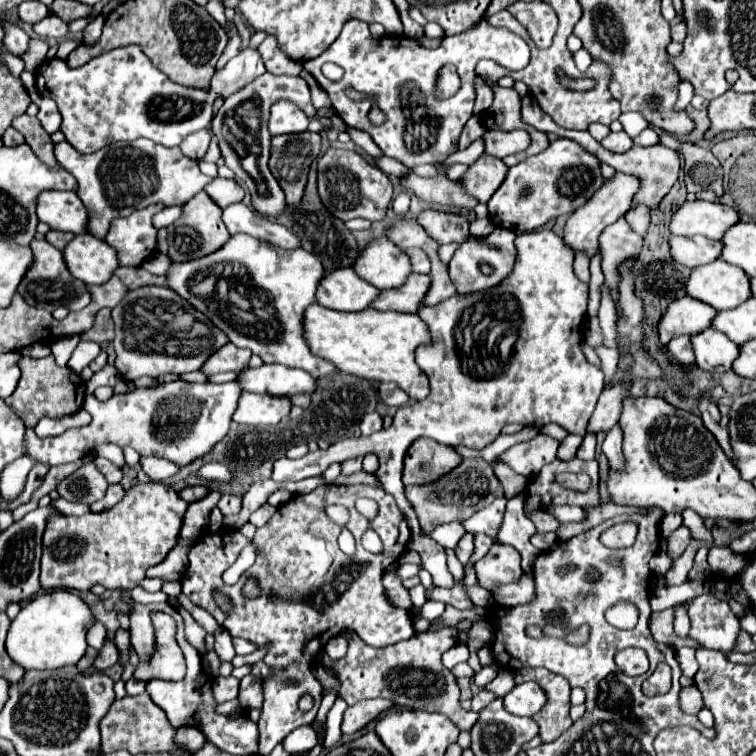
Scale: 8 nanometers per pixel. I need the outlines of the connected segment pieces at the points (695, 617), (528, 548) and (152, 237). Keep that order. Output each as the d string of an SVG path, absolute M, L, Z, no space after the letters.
M711 592L701 594L689 602L689 636L705 648L729 652L735 646L739 634L739 620L731 612L729 604L717 600Z
M525 490L509 498L505 520L499 530L499 540L515 546L521 554L523 572L533 574L533 562L535 562L535 556L539 556L539 550L529 542L529 538L536 533L536 528L529 518L522 517L523 496L525 496Z
M153 204L111 222L107 244L117 250L121 266L141 266L151 254L155 254L157 228L153 226L153 216L161 208L161 204Z

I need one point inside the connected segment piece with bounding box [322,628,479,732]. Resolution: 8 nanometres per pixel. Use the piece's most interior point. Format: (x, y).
(410, 673)

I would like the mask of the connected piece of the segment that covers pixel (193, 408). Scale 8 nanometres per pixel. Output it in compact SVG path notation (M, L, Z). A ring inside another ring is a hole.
M173 380L163 382L157 388L133 388L127 394L115 394L105 402L87 394L83 408L91 414L91 424L65 430L63 434L51 438L39 438L33 428L27 428L25 458L29 458L31 464L69 464L89 454L95 444L113 442L121 448L131 446L141 456L167 458L183 468L209 454L211 448L227 434L241 393L238 380L222 384L191 384L185 380Z

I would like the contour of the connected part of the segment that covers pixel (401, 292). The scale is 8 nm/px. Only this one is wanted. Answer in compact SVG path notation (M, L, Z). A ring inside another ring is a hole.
M413 274L409 280L393 290L383 290L381 296L371 304L377 310L395 310L417 314L423 306L423 298L431 286L431 278L425 274Z

